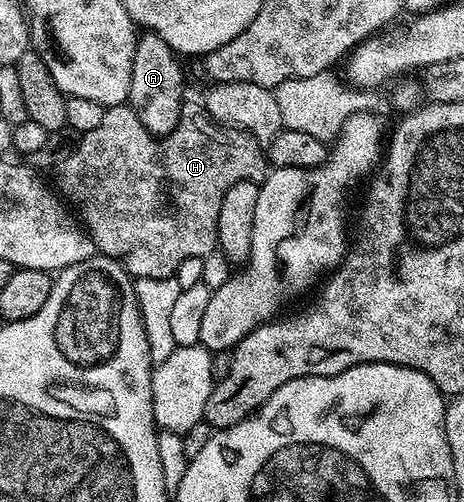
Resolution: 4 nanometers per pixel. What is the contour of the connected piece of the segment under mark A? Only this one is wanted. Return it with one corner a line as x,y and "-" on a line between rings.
145,31
138,36
135,59
131,63
131,91
128,105
133,108
139,123
152,137
166,137
179,123
181,109
187,103
185,97
185,73
181,70
178,54
163,43
159,35

